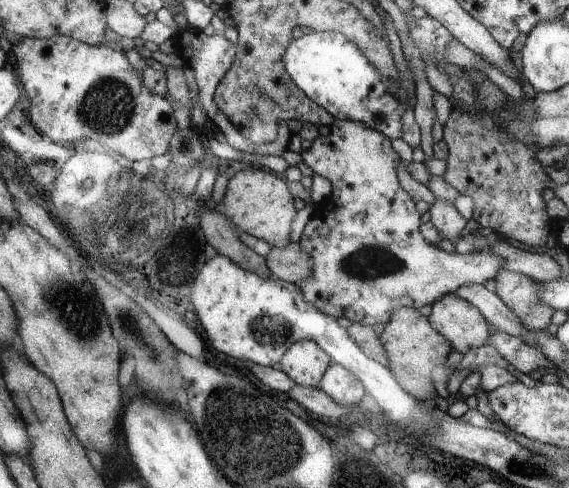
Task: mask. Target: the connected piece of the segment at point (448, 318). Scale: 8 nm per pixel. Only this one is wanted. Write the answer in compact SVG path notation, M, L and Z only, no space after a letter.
M455 292L442 295L433 302L428 319L463 355L470 349L484 345L489 335L488 321L485 321L479 308L461 299Z

